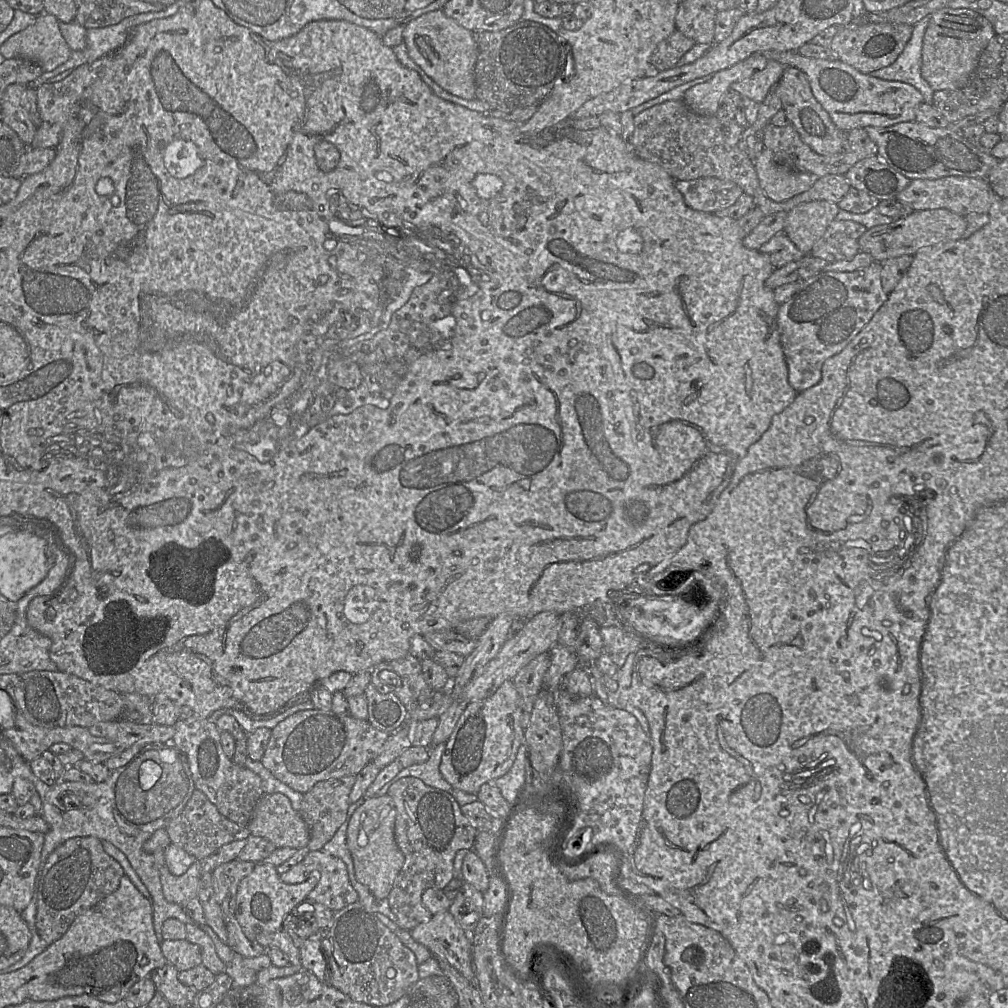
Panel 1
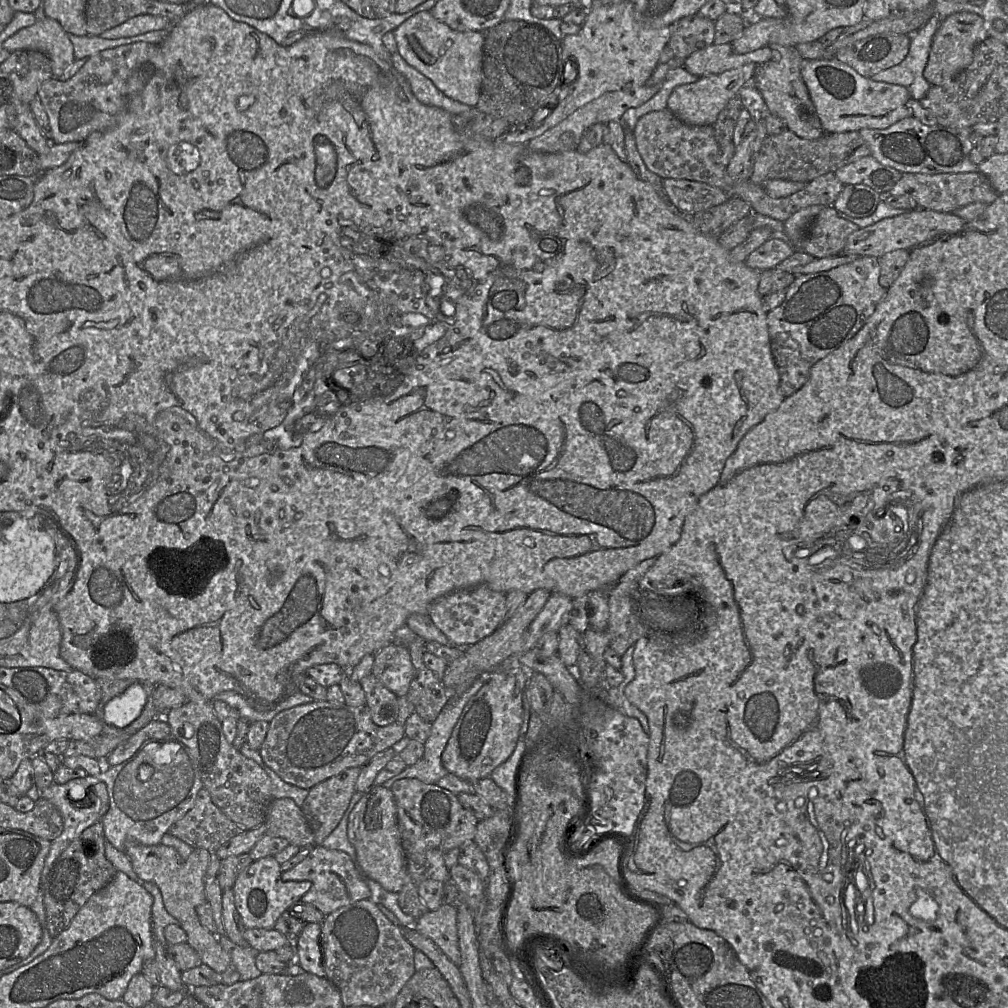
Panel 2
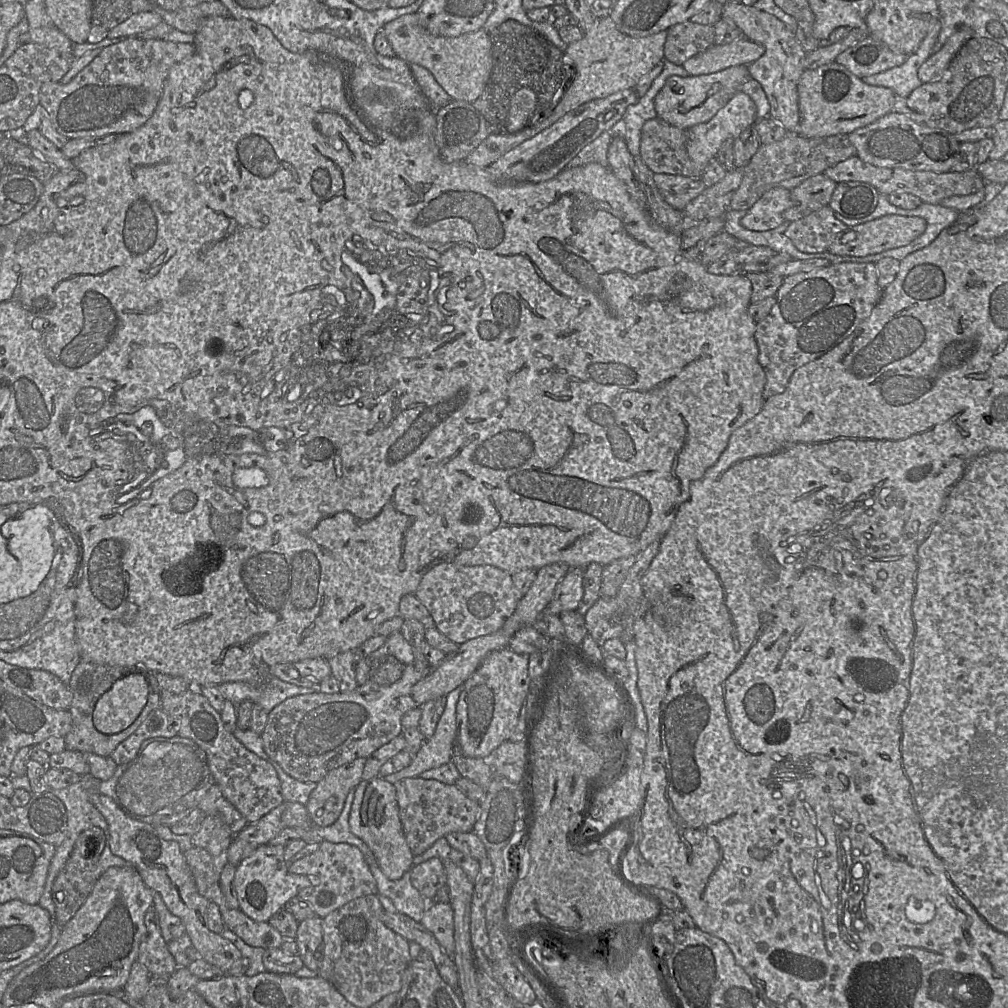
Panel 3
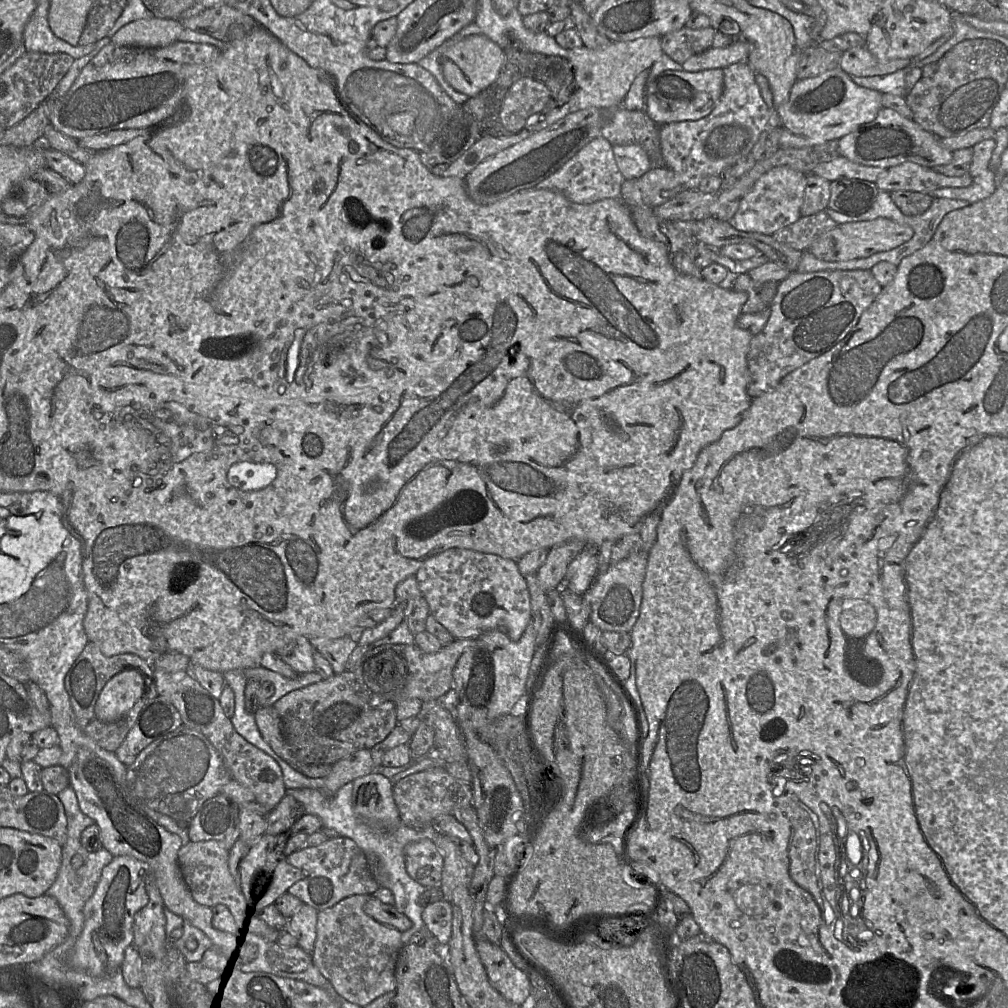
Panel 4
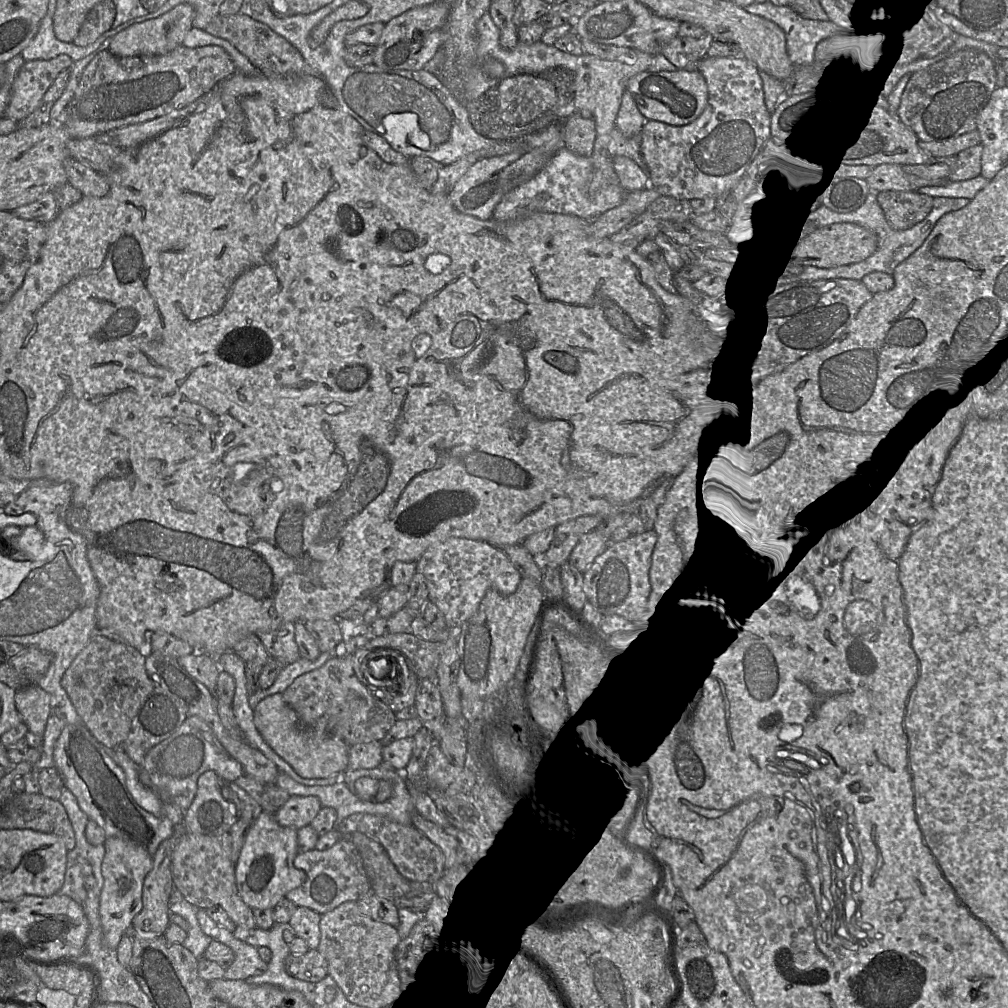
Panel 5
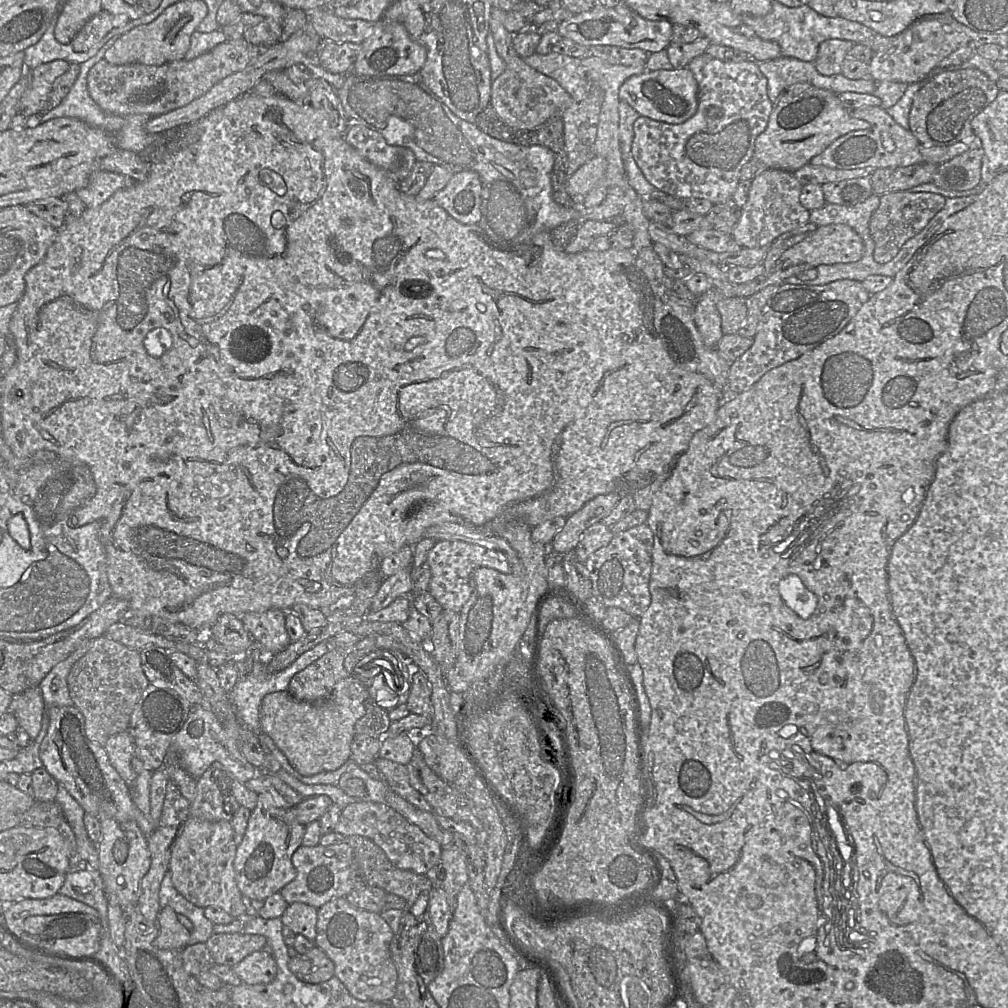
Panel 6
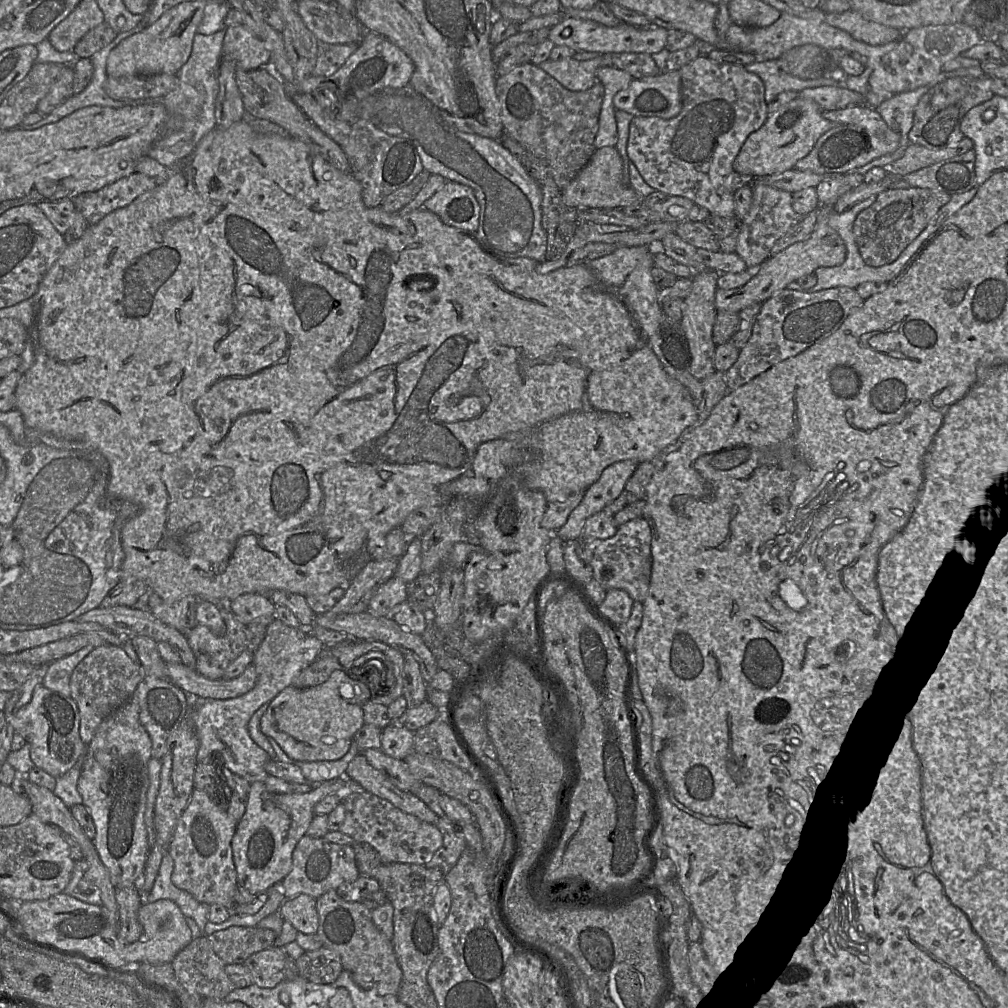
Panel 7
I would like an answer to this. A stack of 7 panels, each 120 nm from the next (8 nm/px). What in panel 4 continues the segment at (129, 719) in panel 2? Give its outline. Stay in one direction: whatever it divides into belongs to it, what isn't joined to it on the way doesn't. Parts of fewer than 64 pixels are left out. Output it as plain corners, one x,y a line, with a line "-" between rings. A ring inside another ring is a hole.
135,669
120,672
104,686
95,705
96,717
105,723
123,718
143,696
145,679

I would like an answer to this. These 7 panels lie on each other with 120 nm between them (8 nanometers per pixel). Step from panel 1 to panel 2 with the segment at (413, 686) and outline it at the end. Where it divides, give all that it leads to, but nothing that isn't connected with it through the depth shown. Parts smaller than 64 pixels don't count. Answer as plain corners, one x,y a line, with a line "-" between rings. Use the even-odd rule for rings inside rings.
390,643
374,655
372,674
397,697
407,696
414,677
409,650

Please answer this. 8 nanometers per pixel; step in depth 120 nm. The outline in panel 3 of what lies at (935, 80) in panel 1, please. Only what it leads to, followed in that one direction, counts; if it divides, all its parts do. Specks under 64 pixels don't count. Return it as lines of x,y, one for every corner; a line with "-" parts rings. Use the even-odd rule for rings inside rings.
960,25
943,47
920,66
918,77
922,84
938,80
961,47
971,38
973,38
973,30
969,26

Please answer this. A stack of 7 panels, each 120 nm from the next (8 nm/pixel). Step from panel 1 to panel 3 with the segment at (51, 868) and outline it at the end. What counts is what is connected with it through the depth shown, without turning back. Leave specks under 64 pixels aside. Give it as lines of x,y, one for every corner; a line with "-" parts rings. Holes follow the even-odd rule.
90,827
78,836
74,847
52,885
52,899
55,905
56,921
60,926
66,925
86,901
96,881
96,867
106,846
106,834
97,827

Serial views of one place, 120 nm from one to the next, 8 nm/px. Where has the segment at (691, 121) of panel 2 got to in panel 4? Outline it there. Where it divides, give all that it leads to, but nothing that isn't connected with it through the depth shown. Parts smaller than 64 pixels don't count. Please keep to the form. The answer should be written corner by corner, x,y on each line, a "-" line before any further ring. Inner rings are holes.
709,69
699,72
666,70
653,82
646,83
644,112
658,126
682,121
696,121
709,115
716,106
723,91
723,69

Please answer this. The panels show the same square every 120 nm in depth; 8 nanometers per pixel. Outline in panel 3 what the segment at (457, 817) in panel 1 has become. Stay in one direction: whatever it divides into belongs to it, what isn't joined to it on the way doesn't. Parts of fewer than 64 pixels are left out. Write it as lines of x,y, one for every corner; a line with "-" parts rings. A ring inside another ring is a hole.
405,778
394,783
406,842
413,854
419,856
438,839
452,832
470,832
481,812
479,803
466,797
455,784
444,784
437,780

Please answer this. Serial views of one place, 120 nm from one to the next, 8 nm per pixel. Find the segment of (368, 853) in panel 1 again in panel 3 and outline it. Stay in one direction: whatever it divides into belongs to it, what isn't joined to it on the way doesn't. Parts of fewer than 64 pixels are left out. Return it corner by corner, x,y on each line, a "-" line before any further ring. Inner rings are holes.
381,777
360,781
355,788
349,826
351,832
373,852
380,869
388,879
398,880
405,872
411,870
414,856
403,832
393,784

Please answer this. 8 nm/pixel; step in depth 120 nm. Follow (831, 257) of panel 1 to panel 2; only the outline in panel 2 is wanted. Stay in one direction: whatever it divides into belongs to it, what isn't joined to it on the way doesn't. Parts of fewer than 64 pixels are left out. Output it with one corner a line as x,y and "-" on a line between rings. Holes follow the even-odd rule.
832,205
818,213
801,241
804,252
817,259
844,251
847,237
860,227
840,218
838,213

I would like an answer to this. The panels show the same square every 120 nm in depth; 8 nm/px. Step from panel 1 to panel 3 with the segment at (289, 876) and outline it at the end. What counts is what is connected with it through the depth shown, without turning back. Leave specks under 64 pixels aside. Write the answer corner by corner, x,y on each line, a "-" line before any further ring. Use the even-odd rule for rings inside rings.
322,841
315,852
289,864
288,870
310,878
311,886
300,890
297,897
311,904
320,918
354,899
379,894
376,880
363,853
356,846
347,843

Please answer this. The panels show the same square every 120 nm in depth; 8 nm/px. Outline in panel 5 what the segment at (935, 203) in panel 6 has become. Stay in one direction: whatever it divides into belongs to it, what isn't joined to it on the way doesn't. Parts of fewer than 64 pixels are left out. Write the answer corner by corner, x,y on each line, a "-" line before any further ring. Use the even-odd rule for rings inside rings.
883,191
877,201
888,224
895,230
908,230
931,212
934,198
917,191

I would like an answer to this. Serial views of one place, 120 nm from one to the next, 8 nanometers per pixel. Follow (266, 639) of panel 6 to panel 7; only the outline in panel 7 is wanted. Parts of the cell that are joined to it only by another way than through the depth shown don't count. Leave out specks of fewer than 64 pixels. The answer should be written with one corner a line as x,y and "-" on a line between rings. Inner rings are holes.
246,593
227,602
226,605
245,626
255,620
270,624
275,618
276,606
266,595

